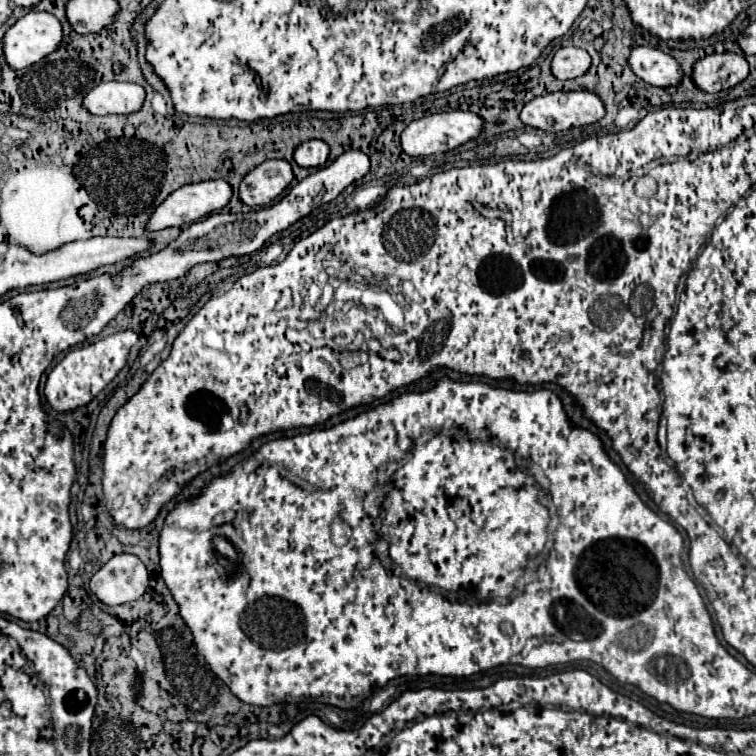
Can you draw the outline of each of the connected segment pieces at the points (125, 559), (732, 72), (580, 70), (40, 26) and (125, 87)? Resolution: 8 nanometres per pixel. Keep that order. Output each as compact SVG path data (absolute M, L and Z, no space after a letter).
M117 554L93 574L89 586L103 604L125 604L145 594L149 572L135 554Z
M709 54L693 62L693 84L703 92L721 92L743 82L749 74L747 60L737 54Z
M565 46L559 48L551 62L551 72L557 80L573 80L577 76L583 76L591 66L591 56L587 50Z
M29 12L3 36L5 62L13 70L27 68L51 54L61 42L61 24L53 14Z
M101 82L83 98L83 108L91 114L131 114L143 104L145 90L131 82Z

